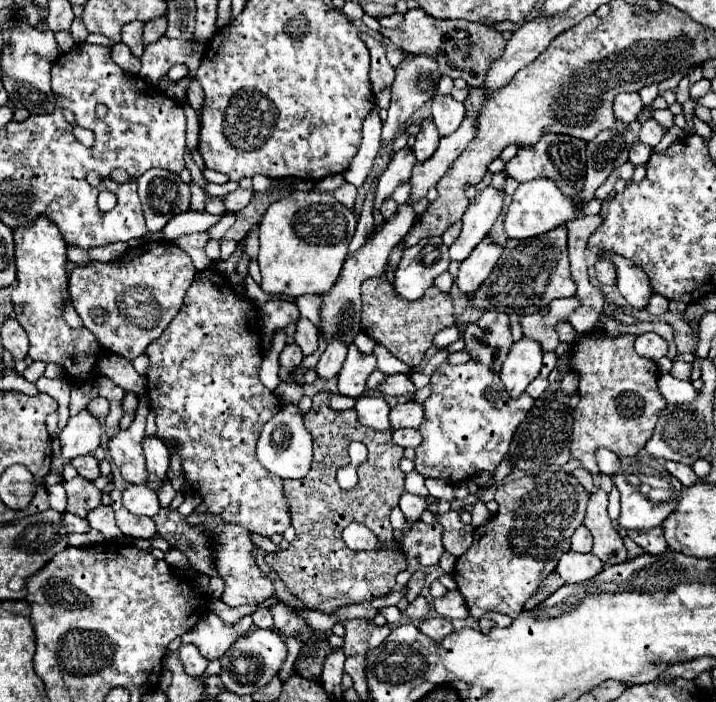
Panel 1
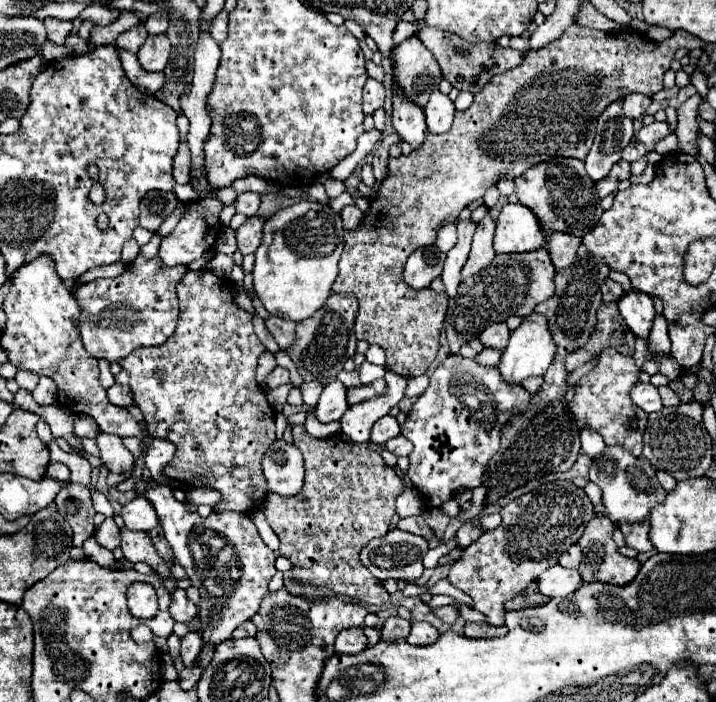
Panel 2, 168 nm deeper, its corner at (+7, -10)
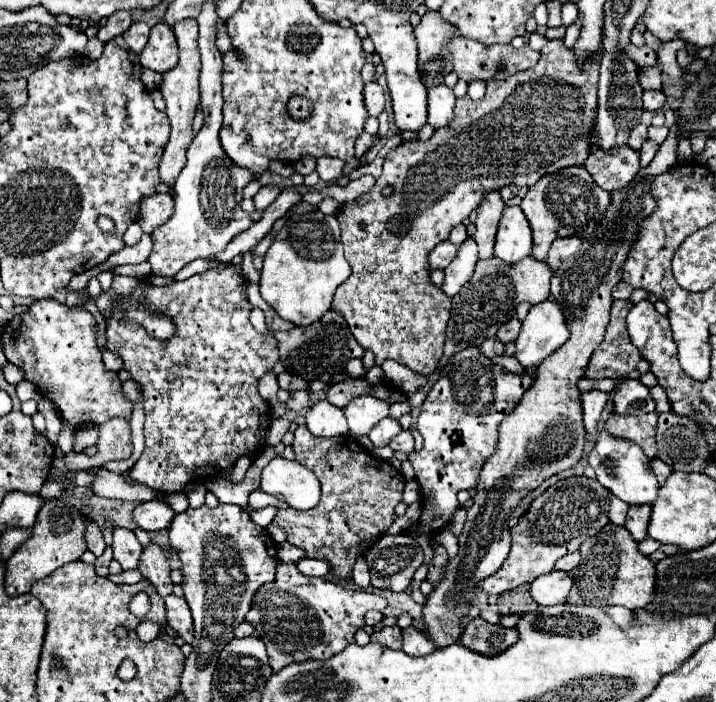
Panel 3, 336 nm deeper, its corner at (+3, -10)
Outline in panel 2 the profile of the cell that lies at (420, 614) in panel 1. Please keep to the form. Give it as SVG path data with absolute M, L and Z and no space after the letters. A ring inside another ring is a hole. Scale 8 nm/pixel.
M389 617L385 619L381 627L381 639L385 641L395 641L395 639L405 639L409 635L409 621L401 617Z

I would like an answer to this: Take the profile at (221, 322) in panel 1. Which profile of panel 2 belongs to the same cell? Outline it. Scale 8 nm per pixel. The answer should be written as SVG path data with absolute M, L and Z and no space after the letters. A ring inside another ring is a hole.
M209 269L187 271L177 285L177 299L181 313L175 333L159 347L137 347L137 351L131 351L119 365L131 377L129 385L145 417L149 435L175 445L175 457L163 467L163 475L193 487L207 485L221 491L221 501L213 507L215 513L251 513L261 507L267 495L261 459L265 447L275 439L275 413L255 381L257 359L265 351L265 345L253 331L251 313L235 303L235 285L229 279L217 277Z

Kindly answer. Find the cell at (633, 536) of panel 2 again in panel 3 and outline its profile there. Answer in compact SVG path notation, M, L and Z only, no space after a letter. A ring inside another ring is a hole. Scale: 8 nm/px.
M629 507L625 527L635 541L643 541L647 537L649 517L651 517L651 507Z

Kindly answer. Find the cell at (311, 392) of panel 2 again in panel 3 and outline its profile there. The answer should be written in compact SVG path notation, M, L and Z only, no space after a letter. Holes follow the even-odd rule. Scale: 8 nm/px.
M293 391L289 401L287 401L287 407L293 409L293 411L301 411L305 407L311 407L309 403L309 391Z

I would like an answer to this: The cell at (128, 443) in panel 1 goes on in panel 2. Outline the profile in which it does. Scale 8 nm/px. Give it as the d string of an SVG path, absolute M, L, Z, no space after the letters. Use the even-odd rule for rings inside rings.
M99 433L97 435L97 445L101 449L101 459L105 467L113 473L125 473L133 467L133 455L131 451L123 445L121 437L109 435L109 433Z

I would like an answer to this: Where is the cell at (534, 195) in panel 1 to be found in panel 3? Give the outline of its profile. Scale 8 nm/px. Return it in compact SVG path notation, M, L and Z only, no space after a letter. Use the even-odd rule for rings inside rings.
M519 205L505 207L503 217L499 221L497 241L495 241L495 257L505 263L517 263L527 257L533 249L533 235L527 217Z

